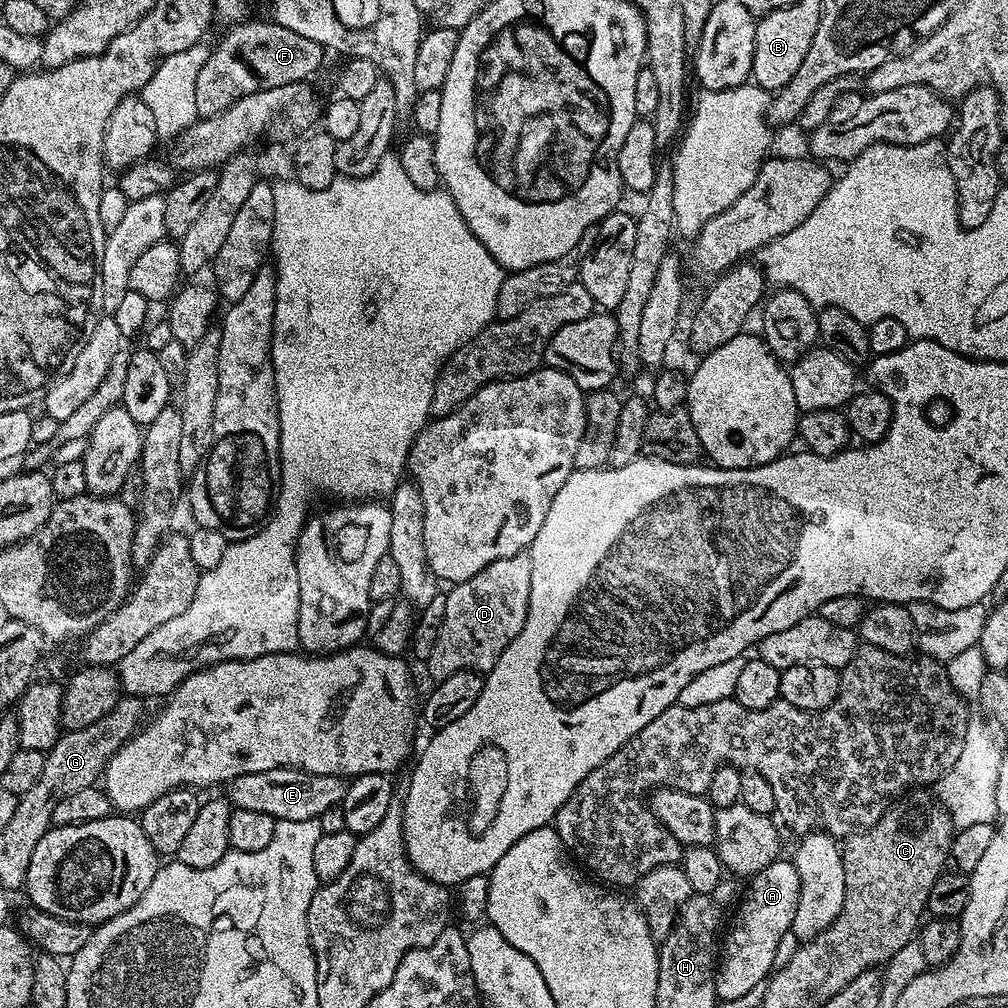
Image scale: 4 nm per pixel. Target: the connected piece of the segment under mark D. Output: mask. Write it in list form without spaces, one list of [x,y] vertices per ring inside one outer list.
[[[528,554],[490,562],[474,578],[453,584],[446,592],[446,618],[438,630],[438,642],[426,661],[426,668],[439,682],[455,672],[487,674],[498,662],[502,650],[522,630],[530,606],[530,570],[532,557]]]

